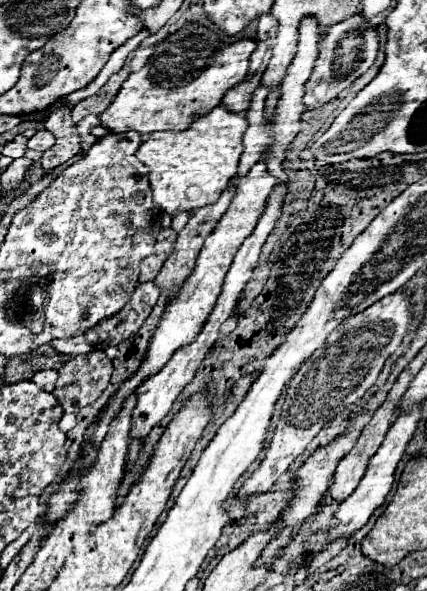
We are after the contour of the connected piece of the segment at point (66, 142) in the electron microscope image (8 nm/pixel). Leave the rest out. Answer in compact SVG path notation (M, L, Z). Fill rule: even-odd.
M66 104L54 106L48 112L44 126L56 138L56 144L52 148L48 148L40 158L40 164L46 172L46 170L52 170L54 166L64 164L74 154L78 154L80 152L80 138L76 132L76 124L70 118L70 108Z

